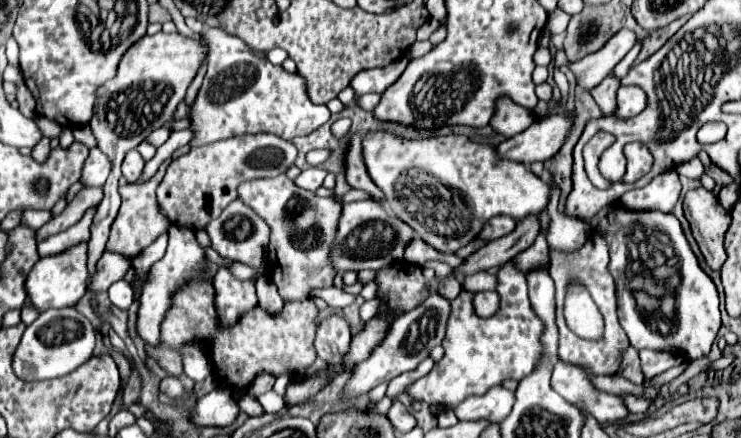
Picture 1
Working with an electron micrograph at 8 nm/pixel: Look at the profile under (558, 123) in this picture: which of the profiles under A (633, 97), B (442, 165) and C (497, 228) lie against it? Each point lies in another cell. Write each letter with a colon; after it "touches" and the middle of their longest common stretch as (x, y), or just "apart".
A: apart
B: touches (509, 159)
C: apart

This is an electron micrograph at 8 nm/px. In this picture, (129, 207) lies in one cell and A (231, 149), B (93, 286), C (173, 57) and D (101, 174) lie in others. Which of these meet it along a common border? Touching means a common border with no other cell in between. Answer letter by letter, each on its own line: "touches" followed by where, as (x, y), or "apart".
A: touches (157, 199)
B: touches (119, 252)
C: touches (115, 217)
D: apart

